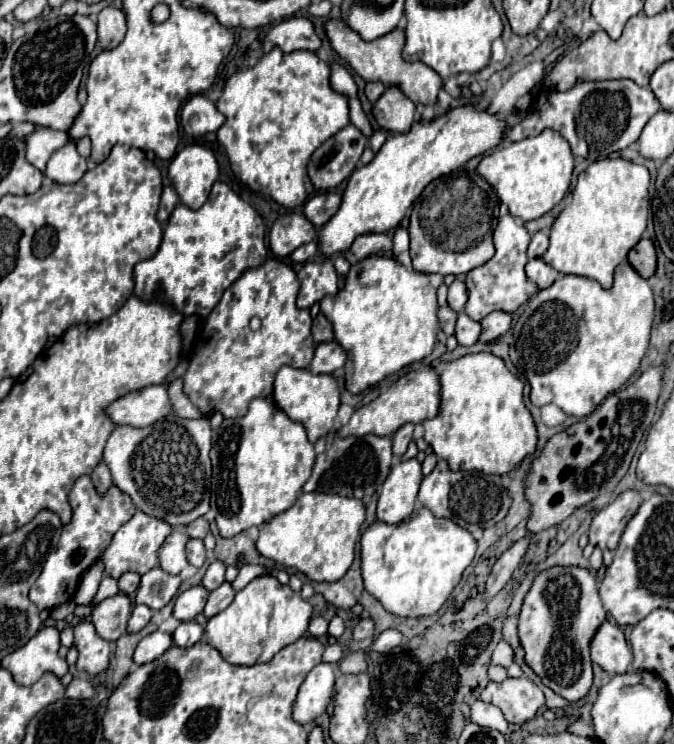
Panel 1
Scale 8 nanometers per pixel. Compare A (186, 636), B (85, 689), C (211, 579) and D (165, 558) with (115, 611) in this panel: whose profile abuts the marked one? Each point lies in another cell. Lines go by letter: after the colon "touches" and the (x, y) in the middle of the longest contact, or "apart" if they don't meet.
A: apart
B: apart
C: apart
D: apart

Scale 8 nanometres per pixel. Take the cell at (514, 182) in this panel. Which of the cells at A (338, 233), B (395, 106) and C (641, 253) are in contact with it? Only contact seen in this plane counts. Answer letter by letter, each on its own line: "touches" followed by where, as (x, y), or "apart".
A: touches (494, 149)
B: apart
C: apart

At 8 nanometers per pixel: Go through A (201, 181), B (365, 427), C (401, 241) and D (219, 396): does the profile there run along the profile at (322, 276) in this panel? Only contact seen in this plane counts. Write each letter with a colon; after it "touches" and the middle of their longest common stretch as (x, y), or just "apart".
A: apart
B: apart
C: apart
D: touches (298, 291)

